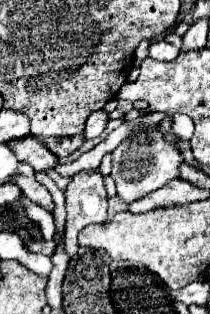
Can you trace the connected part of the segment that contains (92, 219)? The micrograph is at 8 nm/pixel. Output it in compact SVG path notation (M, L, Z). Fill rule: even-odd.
M80 172L72 176L66 188L66 220L64 238L70 242L88 224L104 224L107 219L108 196L100 172Z

